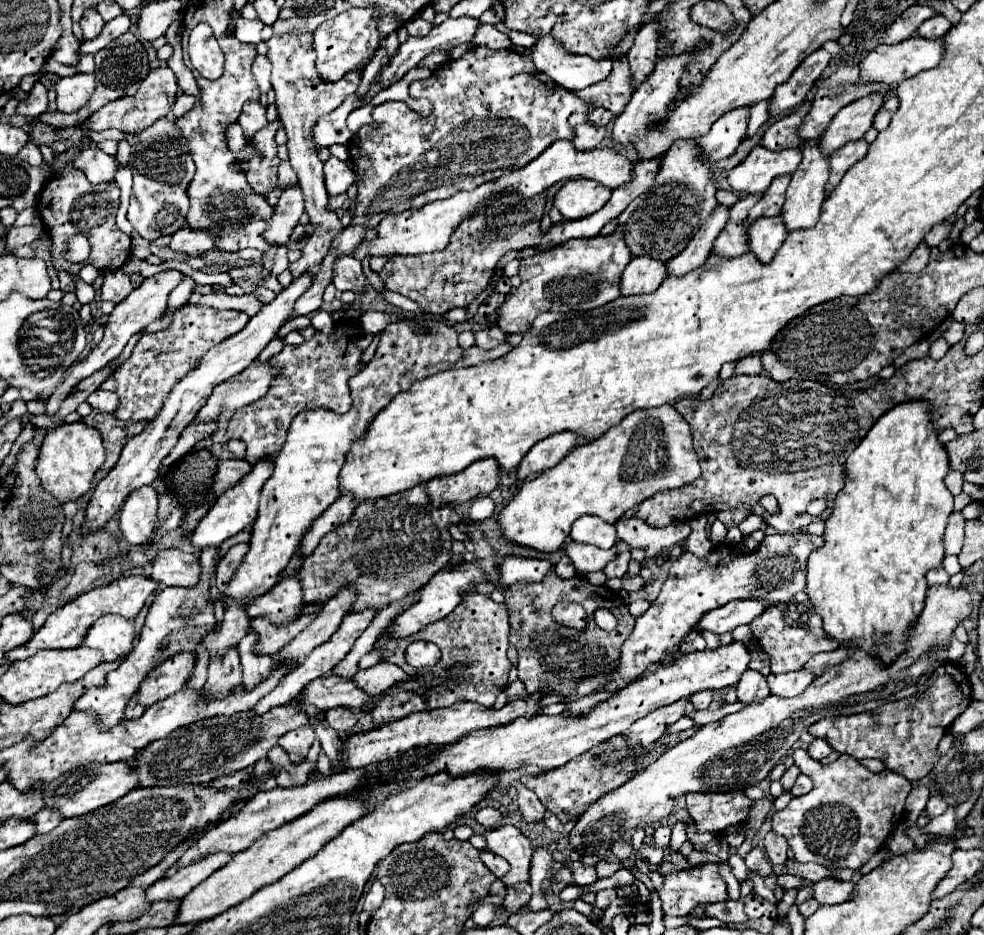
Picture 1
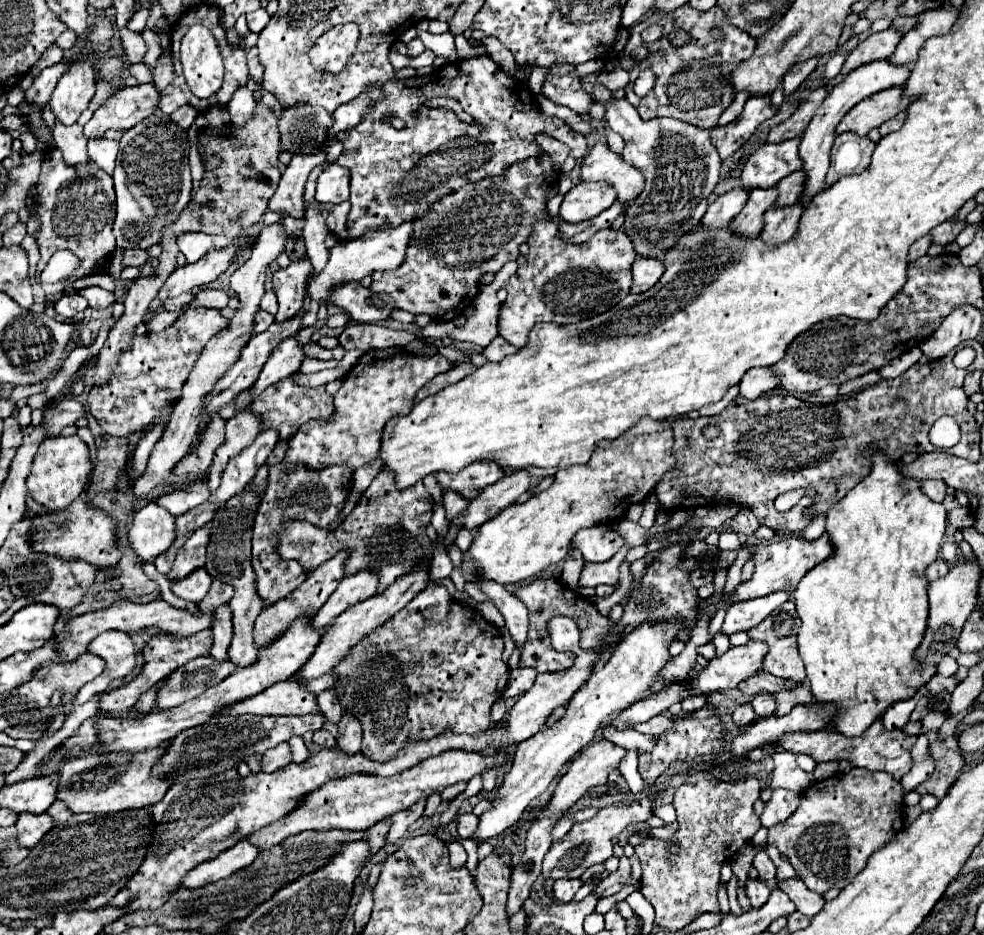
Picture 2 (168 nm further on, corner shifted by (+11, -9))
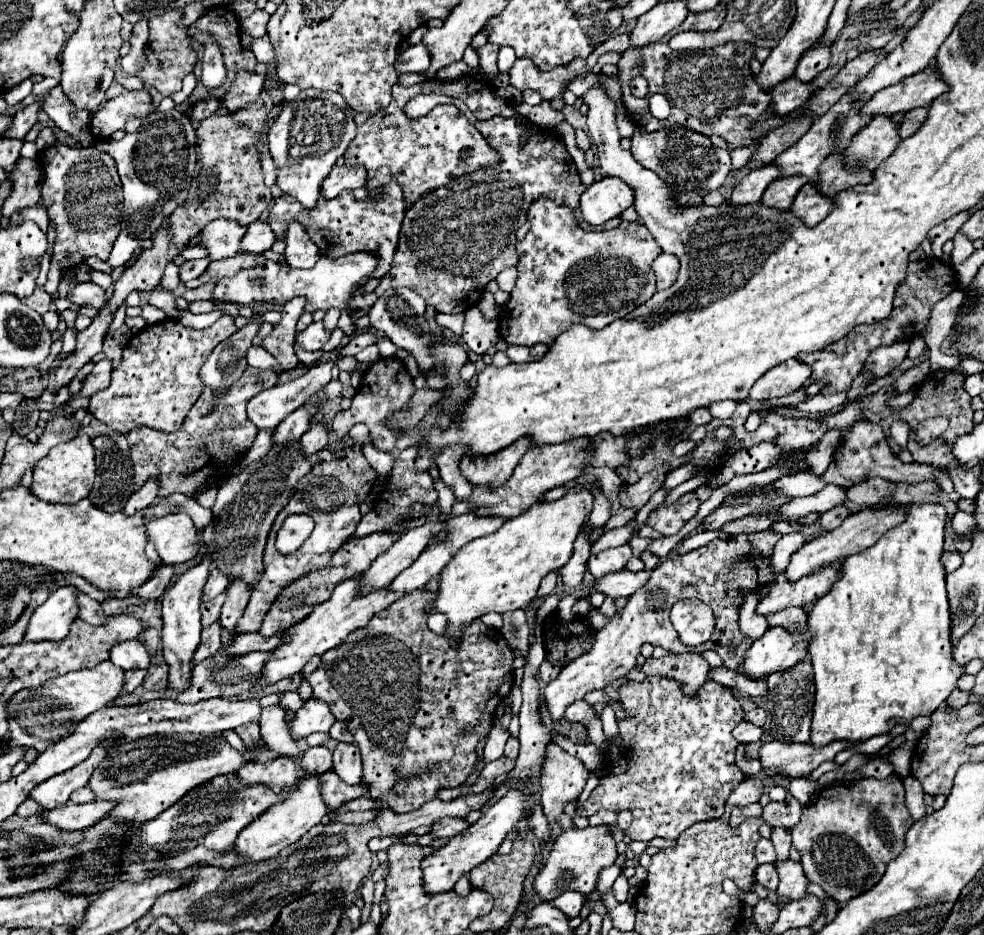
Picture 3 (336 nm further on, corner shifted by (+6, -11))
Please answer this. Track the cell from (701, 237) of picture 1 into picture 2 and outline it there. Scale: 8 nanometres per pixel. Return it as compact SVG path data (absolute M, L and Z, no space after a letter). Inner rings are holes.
M735 188L723 196L719 196L705 212L701 226L703 230L721 230L731 222L735 214L743 210L743 204L747 202L747 190Z

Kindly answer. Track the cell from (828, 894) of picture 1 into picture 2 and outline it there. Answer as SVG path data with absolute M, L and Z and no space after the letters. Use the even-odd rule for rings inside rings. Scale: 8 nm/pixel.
M799 878L783 880L783 882L779 882L779 888L793 900L797 910L809 918L813 918L825 904L825 898L821 894L815 894L813 890L809 890Z

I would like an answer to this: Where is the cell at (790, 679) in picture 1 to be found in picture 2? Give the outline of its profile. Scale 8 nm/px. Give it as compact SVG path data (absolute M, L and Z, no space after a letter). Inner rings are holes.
M761 692L753 698L753 710L757 716L765 716L765 714L773 714L777 708L777 702L775 702L775 696L769 694L769 692Z

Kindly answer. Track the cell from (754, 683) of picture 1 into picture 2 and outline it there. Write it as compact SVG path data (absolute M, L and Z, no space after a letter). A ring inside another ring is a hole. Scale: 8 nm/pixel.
M751 702L739 704L739 706L735 708L735 712L733 712L733 722L735 722L735 726L745 726L745 724L753 722L753 718L755 718L755 712L753 712Z

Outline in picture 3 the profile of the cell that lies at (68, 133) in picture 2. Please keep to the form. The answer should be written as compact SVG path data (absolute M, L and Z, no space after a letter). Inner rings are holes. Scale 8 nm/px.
M60 86L44 92L44 94L30 94L20 104L26 107L34 102L40 102L42 110L56 122L56 126L60 130L64 130L66 134L70 134L72 138L78 138L80 130L84 130L90 122L90 112L74 108L74 104L64 96Z

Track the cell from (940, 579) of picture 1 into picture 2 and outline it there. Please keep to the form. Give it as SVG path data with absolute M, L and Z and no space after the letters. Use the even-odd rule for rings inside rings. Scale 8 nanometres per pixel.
M935 560L929 568L927 568L927 580L929 582L933 582L933 580L937 580L937 578L943 578L945 574L949 572L949 566L947 566L947 562L945 560Z

